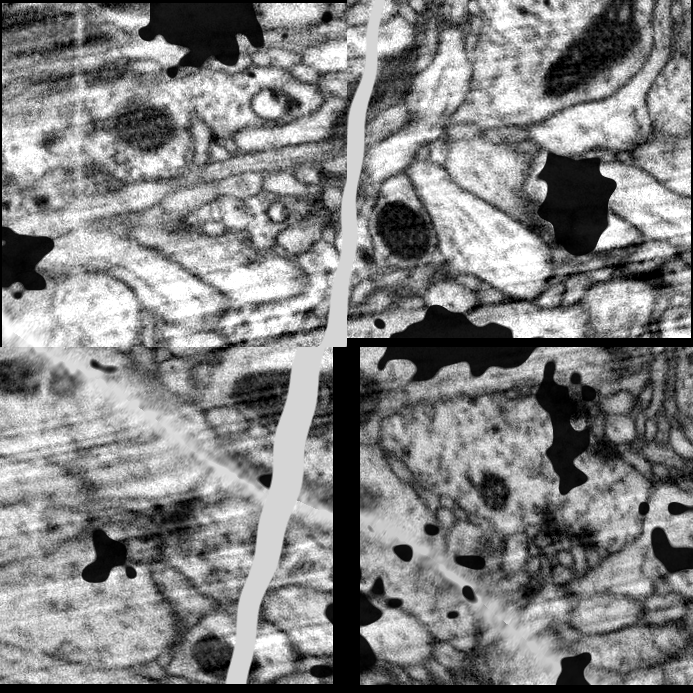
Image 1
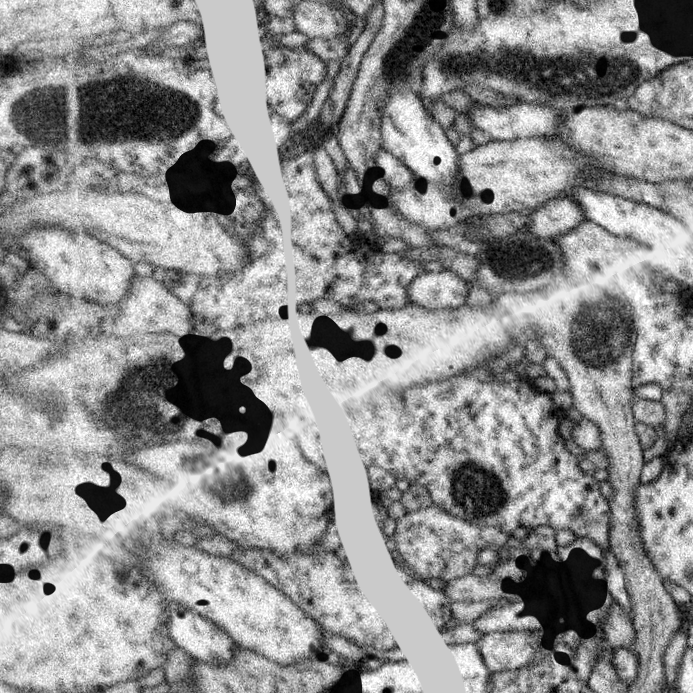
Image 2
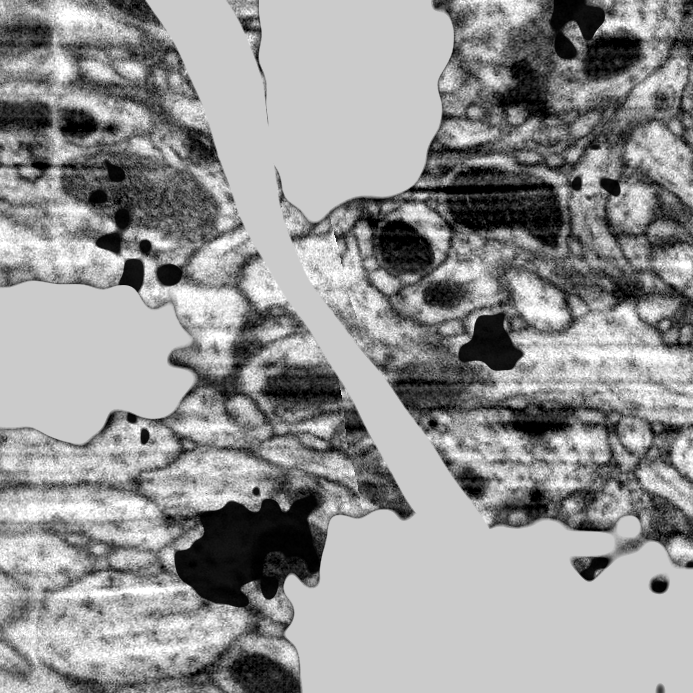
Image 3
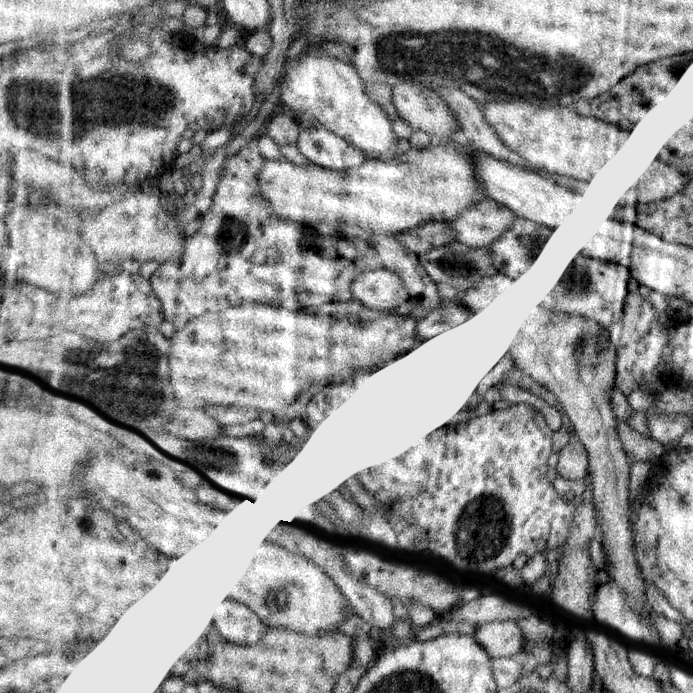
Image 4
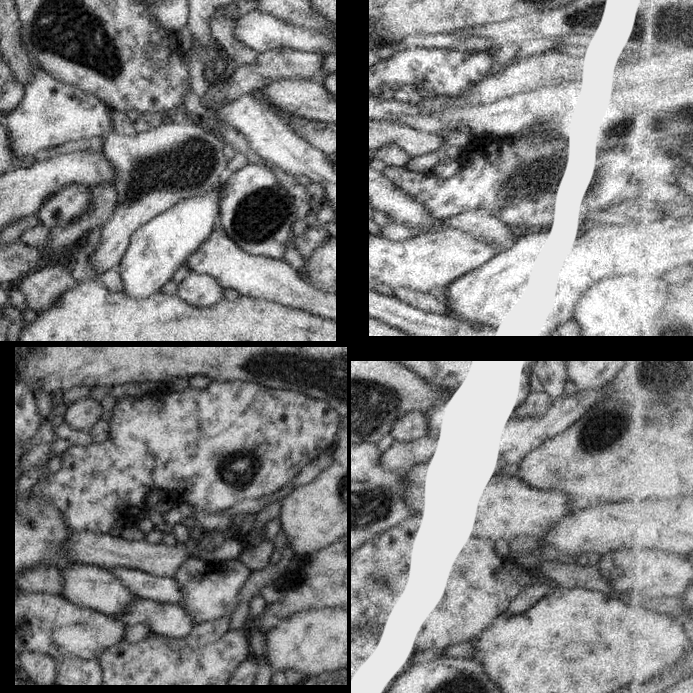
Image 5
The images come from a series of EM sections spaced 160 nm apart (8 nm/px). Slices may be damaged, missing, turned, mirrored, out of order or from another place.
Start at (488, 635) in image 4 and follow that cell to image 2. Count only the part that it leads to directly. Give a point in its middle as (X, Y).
(503, 652)

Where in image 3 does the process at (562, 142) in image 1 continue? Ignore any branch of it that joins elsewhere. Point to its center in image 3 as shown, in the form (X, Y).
(649, 147)

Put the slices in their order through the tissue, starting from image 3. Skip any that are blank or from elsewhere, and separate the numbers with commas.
3, 5, 1, 2, 4

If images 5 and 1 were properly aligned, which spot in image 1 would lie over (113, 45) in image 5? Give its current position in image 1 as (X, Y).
(558, 60)

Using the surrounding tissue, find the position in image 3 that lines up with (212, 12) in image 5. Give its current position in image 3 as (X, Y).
(461, 39)

